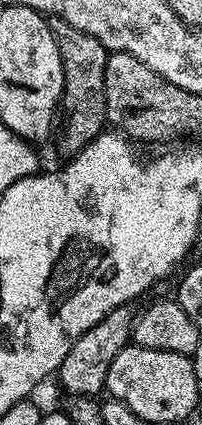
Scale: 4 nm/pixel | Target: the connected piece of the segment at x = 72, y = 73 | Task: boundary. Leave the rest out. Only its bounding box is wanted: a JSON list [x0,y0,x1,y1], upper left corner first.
[49,18,110,156]

